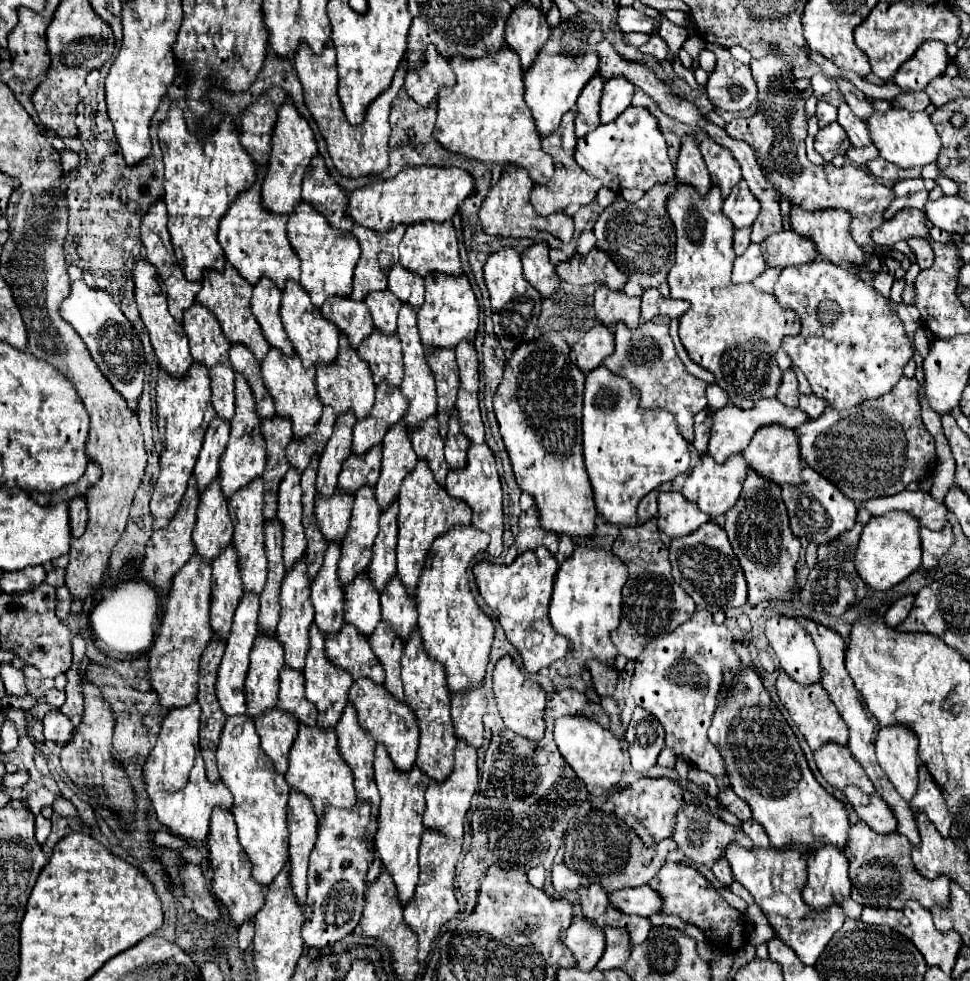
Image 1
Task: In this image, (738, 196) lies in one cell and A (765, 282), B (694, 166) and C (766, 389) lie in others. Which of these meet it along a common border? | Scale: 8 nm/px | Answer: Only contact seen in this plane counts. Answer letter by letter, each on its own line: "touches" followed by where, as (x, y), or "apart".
A: apart
B: apart
C: touches (726, 215)

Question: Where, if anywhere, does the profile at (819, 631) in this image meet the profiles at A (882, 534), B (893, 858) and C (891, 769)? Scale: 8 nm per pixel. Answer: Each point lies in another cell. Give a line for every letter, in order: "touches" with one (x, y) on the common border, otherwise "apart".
A: apart
B: touches (904, 836)
C: touches (883, 769)

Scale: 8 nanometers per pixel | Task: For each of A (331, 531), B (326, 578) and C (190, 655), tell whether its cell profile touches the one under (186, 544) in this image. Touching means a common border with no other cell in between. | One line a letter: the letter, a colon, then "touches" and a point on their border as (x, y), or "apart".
A: apart
B: apart
C: touches (178, 570)

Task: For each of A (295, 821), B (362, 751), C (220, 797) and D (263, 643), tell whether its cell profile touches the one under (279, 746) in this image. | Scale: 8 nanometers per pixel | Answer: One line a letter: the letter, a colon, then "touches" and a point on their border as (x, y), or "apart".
A: apart
B: apart
C: apart
D: touches (264, 712)

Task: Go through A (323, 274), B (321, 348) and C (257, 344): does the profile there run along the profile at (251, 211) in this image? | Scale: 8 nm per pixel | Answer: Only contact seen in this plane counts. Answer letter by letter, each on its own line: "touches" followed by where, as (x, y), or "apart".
A: touches (292, 248)
B: touches (290, 280)
C: touches (239, 273)

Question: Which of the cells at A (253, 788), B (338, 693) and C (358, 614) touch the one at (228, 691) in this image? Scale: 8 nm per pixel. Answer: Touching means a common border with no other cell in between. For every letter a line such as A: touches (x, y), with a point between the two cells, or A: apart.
A: touches (236, 714)
B: apart
C: apart

